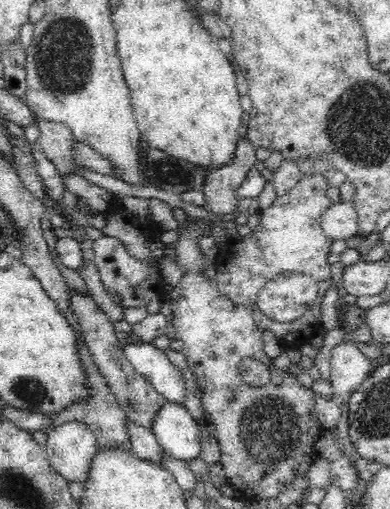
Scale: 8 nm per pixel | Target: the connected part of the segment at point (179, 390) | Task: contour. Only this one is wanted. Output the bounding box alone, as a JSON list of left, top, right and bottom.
[126,342,187,406]

